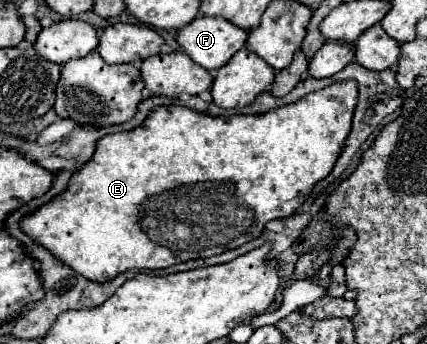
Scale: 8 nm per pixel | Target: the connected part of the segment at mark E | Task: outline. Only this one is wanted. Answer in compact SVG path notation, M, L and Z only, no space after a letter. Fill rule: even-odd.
M346 80L342 84L326 86L324 90L312 92L312 94L300 98L298 102L274 108L274 110L264 112L264 114L212 118L204 112L196 112L196 110L184 108L184 106L174 106L174 104L172 106L158 106L134 130L124 130L118 134L102 136L96 144L94 156L86 162L86 166L82 166L80 170L76 170L72 174L68 188L62 194L58 194L58 198L52 198L48 204L40 206L32 214L26 214L20 220L20 228L36 244L46 246L62 264L70 266L74 272L82 274L84 278L88 278L92 282L112 280L114 276L118 276L126 270L160 270L160 268L168 268L172 264L188 262L194 258L208 258L208 256L216 256L216 254L222 254L226 250L238 248L244 242L258 238L262 234L266 222L294 214L304 204L304 200L310 196L314 184L332 172L334 162L338 158L338 152L342 152L344 140L352 128L352 112L354 112L356 102L358 102L358 86L352 80Z

